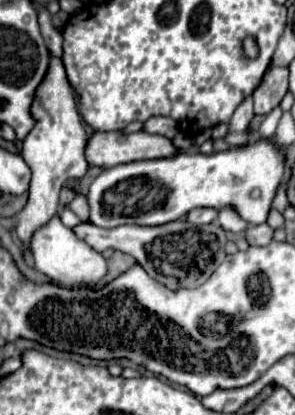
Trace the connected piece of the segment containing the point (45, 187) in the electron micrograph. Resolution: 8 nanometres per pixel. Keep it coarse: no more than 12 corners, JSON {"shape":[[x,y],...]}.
{"shape":[[60,59],[36,91],[22,157],[30,197],[16,233],[56,213],[68,179],[80,181],[88,135]]}

